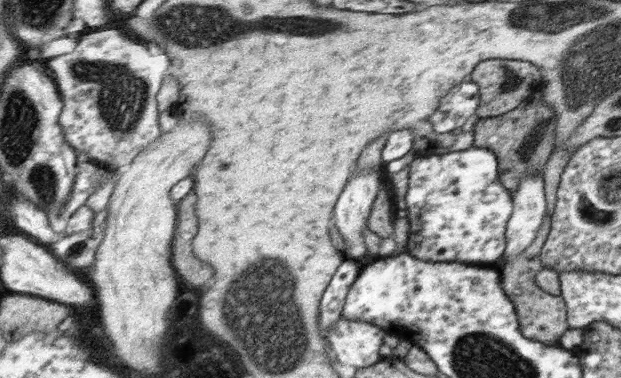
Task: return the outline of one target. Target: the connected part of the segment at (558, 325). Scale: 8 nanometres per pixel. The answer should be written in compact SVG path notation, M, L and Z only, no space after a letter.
M545 215L536 241L531 243L523 253L504 261L499 272L507 296L514 301L514 305L519 305L518 317L523 317L523 333L527 333L527 337L535 337L535 341L555 346L560 345L561 335L570 328L569 310L561 295L547 293L537 282L537 275L545 268L542 264L542 249L553 230L553 219Z

